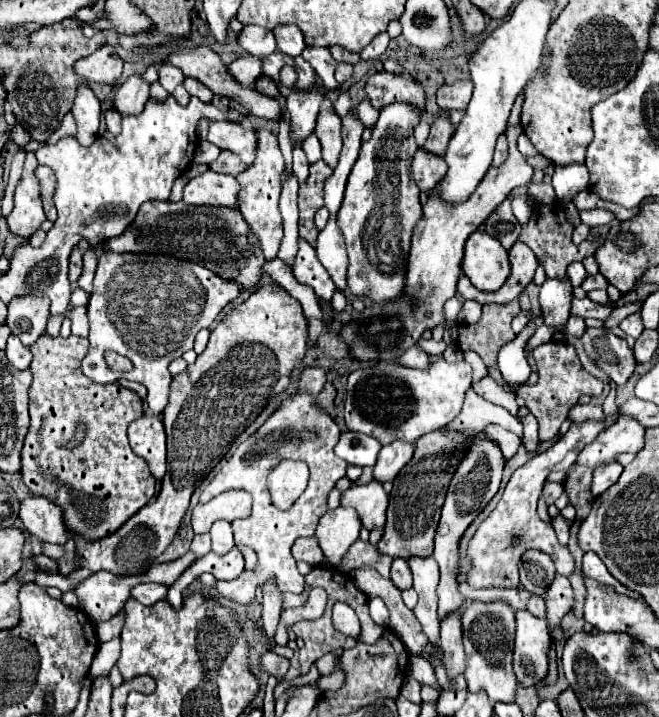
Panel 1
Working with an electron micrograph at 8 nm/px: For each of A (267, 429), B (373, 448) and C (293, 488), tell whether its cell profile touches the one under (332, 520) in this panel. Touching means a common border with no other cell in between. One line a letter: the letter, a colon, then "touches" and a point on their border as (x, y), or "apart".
A: touches (318, 521)
B: apart
C: apart

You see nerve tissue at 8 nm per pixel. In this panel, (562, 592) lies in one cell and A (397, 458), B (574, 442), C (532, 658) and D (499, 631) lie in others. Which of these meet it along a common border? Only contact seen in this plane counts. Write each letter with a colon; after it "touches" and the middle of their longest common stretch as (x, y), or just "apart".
A: apart
B: touches (562, 574)
C: touches (547, 625)
D: apart

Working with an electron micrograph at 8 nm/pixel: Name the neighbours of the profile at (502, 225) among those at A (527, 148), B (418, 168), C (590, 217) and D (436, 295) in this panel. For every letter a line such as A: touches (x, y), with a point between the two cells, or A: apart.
A: apart
B: apart
C: apart
D: touches (495, 209)

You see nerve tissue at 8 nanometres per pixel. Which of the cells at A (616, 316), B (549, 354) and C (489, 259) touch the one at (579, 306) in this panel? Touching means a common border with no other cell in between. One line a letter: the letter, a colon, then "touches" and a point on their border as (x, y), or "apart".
A: touches (607, 315)
B: apart
C: apart

